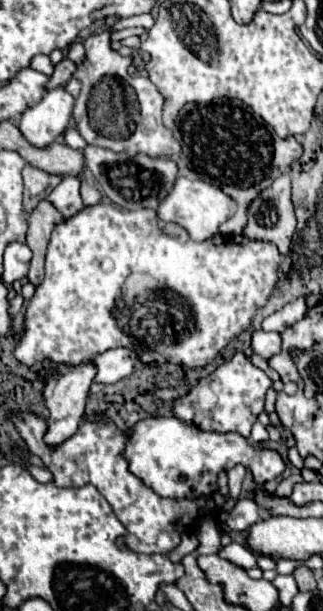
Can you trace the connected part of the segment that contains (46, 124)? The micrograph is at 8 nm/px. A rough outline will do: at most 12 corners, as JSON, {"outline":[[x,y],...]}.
{"outline":[[53,88],[27,108],[17,128],[33,146],[57,140],[73,96]]}

